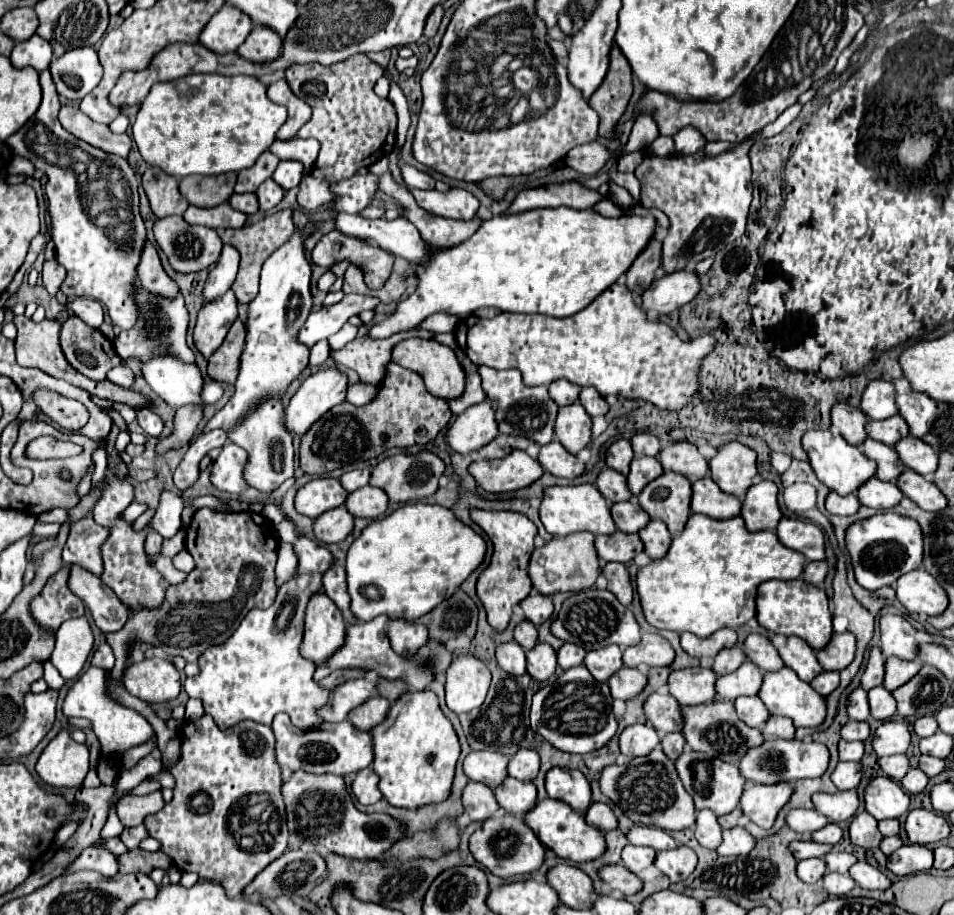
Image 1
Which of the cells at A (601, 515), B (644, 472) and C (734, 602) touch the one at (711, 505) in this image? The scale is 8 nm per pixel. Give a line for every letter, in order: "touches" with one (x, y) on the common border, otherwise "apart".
A: apart
B: apart
C: touches (715, 518)

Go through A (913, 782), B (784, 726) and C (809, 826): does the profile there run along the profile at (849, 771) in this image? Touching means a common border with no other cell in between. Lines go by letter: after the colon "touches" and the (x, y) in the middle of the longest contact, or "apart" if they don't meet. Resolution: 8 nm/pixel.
A: apart
B: apart
C: apart

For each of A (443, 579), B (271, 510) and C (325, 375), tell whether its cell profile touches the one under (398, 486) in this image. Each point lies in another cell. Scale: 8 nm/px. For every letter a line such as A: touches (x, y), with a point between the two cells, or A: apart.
A: touches (414, 501)
B: apart
C: apart

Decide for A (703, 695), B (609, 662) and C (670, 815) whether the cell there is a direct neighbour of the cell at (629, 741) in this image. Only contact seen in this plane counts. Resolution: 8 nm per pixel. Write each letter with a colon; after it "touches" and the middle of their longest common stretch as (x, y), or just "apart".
A: apart
B: apart
C: touches (647, 755)

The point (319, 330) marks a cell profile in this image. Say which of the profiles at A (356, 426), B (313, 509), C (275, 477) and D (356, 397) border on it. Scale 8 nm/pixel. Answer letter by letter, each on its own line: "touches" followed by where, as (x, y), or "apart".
A: apart
B: apart
C: touches (298, 332)
D: apart

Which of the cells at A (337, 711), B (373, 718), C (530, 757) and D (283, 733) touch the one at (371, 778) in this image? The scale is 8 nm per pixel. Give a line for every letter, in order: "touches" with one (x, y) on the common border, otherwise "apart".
A: apart
B: apart
C: apart
D: touches (361, 770)

